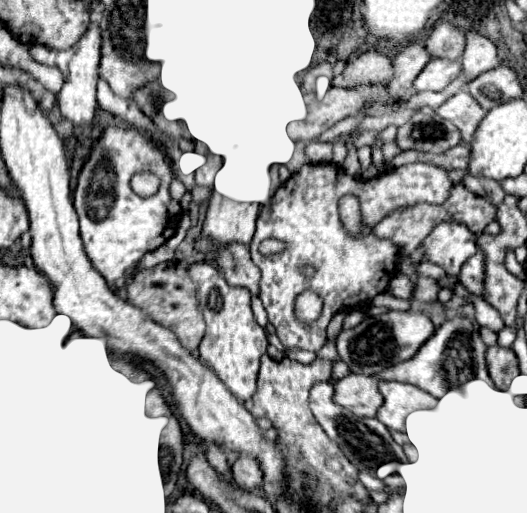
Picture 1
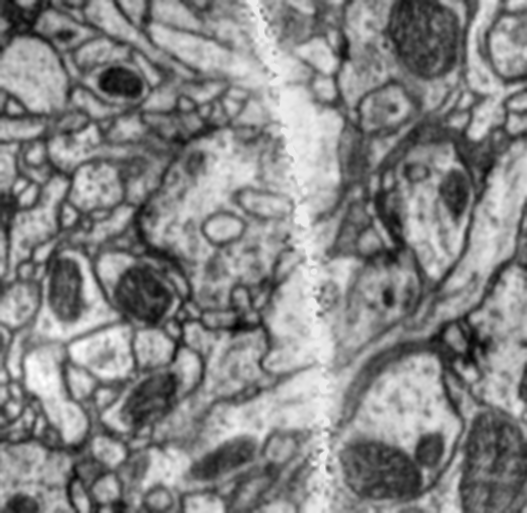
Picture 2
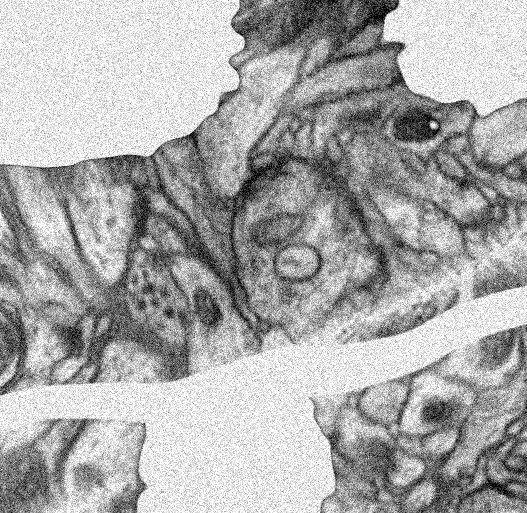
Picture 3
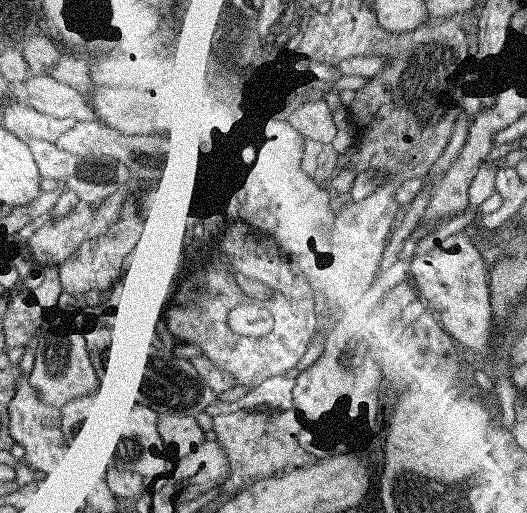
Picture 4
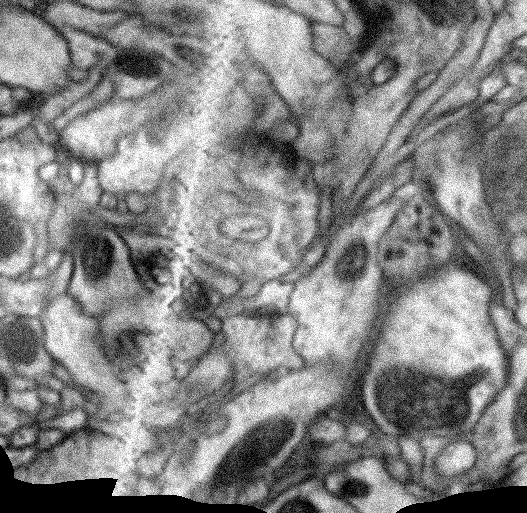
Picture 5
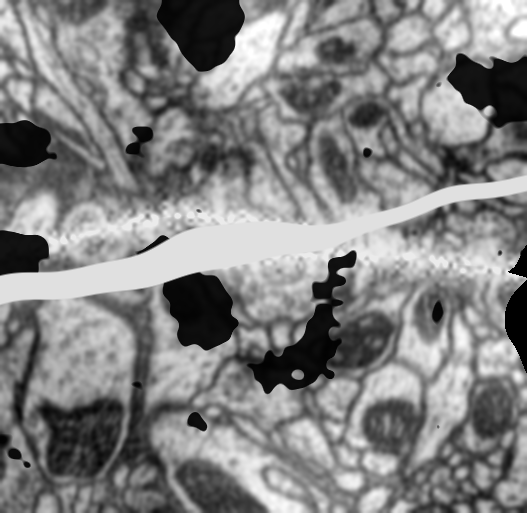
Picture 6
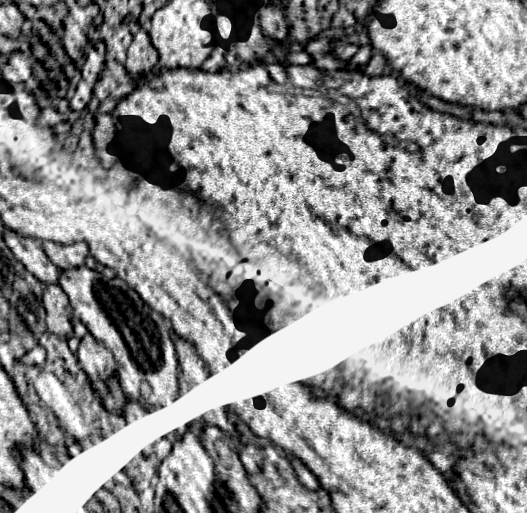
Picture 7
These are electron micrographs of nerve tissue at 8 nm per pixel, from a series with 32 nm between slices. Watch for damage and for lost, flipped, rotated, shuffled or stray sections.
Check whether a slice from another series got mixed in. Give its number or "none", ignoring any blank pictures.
7

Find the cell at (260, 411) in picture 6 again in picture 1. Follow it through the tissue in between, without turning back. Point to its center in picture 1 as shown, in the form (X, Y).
(318, 467)

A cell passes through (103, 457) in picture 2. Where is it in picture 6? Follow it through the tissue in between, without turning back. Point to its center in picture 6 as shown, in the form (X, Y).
(371, 503)

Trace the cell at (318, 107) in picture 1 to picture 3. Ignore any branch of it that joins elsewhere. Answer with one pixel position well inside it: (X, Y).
(377, 70)

